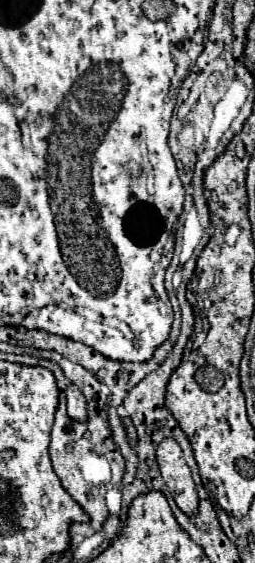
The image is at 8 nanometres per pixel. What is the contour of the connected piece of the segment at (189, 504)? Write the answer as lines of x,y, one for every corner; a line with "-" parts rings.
165,438
157,446
157,462
161,466
161,476
169,488
175,504
185,514
195,514
199,498
197,498
197,490
191,480
189,466
183,460
179,444
171,438

